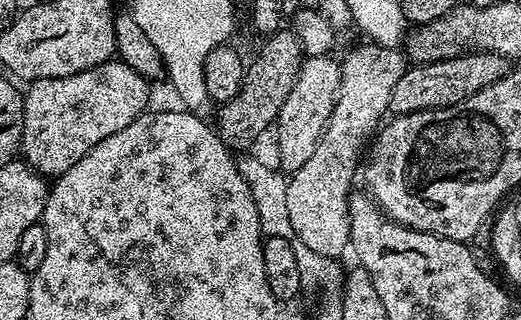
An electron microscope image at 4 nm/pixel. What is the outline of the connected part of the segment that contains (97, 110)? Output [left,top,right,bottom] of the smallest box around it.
[22,61,149,177]

